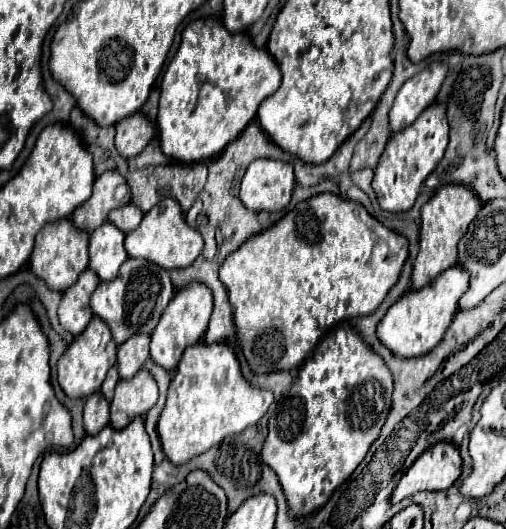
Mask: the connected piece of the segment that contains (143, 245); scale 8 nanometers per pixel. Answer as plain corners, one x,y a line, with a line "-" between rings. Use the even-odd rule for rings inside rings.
167,197
159,201
149,213
145,213
143,221
135,231
125,235
125,249
129,257
141,257
171,271
175,267
187,267
199,257
199,253
203,251
203,237
199,235
199,231
187,225
179,203

